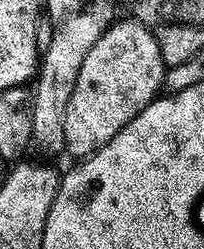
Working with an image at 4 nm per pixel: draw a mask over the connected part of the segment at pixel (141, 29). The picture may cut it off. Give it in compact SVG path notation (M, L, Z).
M137 20L111 22L100 40L92 44L84 65L80 67L80 76L76 76L76 88L72 88L72 100L68 100L68 112L64 112L65 153L75 154L75 159L81 160L104 148L104 144L108 144L108 140L112 140L112 136L116 136L120 128L136 120L136 116L140 116L140 112L144 112L144 108L148 108L148 104L159 97L166 81L167 69L160 44L144 23Z

